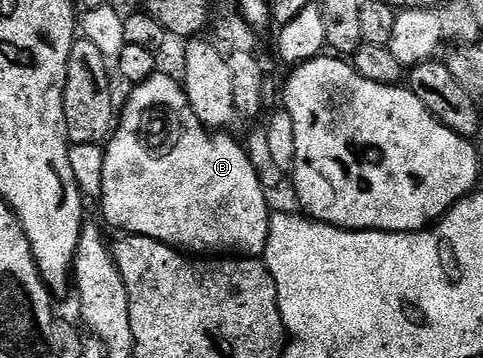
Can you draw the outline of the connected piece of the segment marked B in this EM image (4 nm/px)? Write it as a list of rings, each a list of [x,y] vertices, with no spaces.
[[[164,71],[156,72],[150,79],[146,79],[140,85],[131,90],[128,102],[122,105],[118,113],[118,124],[114,132],[109,136],[104,150],[104,167],[102,177],[102,191],[98,198],[100,209],[104,212],[104,217],[119,232],[133,237],[149,237],[155,241],[162,242],[163,245],[171,245],[173,249],[187,251],[192,255],[235,255],[237,257],[263,258],[264,248],[268,242],[268,232],[270,231],[270,208],[268,209],[269,194],[262,187],[258,179],[258,171],[254,171],[254,163],[250,163],[248,152],[244,150],[243,144],[239,140],[227,137],[227,132],[213,131],[201,123],[198,115],[190,107],[188,97],[184,94],[183,84],[176,81],[170,74]]]

